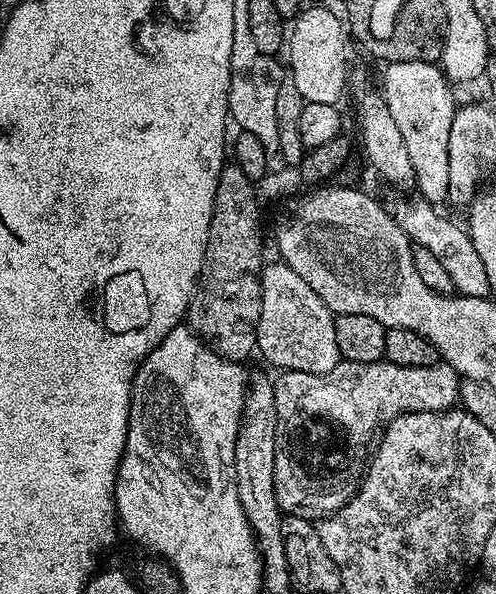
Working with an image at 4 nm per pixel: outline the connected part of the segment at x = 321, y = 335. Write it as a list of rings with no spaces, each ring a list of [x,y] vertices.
[[[271,263],[264,264],[262,271],[263,298],[261,299],[261,315],[255,328],[255,344],[258,356],[263,356],[271,365],[276,365],[276,370],[290,371],[292,373],[328,373],[333,371],[340,363],[339,348],[337,347],[337,335],[335,334],[336,314],[332,313],[330,307],[322,301],[293,271],[285,264]]]

